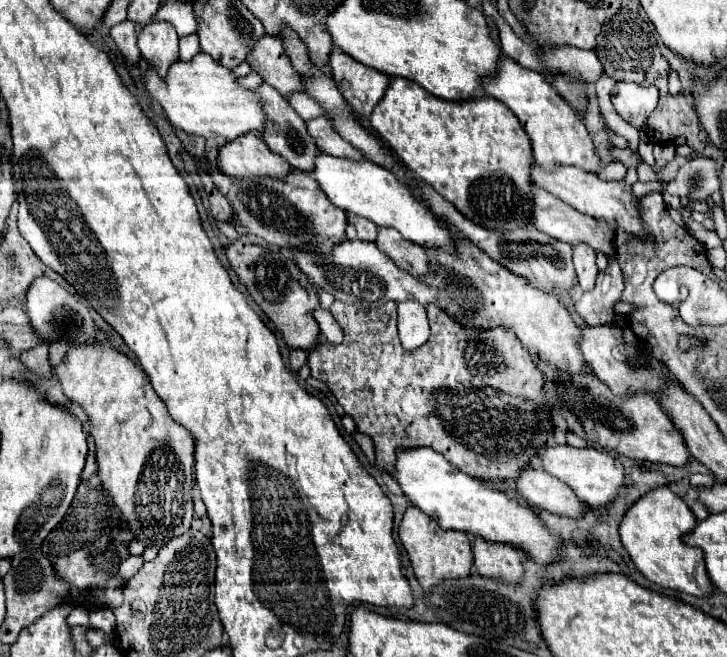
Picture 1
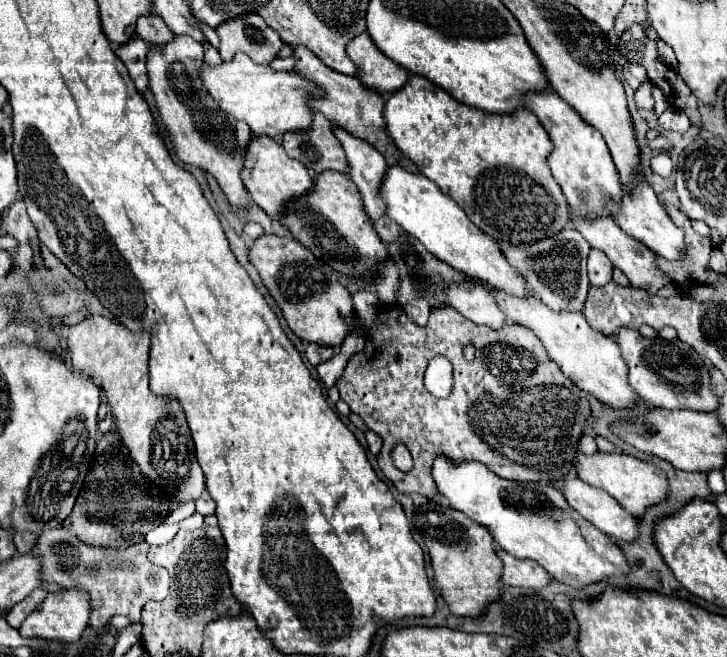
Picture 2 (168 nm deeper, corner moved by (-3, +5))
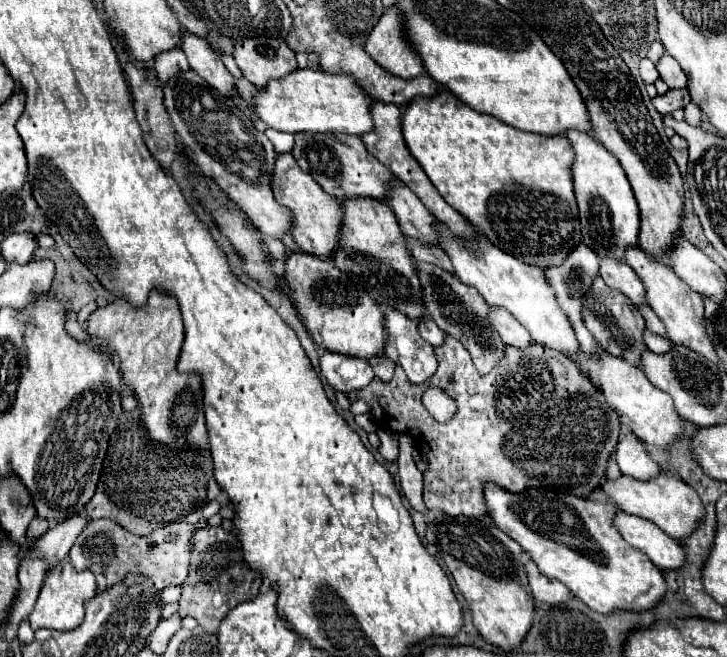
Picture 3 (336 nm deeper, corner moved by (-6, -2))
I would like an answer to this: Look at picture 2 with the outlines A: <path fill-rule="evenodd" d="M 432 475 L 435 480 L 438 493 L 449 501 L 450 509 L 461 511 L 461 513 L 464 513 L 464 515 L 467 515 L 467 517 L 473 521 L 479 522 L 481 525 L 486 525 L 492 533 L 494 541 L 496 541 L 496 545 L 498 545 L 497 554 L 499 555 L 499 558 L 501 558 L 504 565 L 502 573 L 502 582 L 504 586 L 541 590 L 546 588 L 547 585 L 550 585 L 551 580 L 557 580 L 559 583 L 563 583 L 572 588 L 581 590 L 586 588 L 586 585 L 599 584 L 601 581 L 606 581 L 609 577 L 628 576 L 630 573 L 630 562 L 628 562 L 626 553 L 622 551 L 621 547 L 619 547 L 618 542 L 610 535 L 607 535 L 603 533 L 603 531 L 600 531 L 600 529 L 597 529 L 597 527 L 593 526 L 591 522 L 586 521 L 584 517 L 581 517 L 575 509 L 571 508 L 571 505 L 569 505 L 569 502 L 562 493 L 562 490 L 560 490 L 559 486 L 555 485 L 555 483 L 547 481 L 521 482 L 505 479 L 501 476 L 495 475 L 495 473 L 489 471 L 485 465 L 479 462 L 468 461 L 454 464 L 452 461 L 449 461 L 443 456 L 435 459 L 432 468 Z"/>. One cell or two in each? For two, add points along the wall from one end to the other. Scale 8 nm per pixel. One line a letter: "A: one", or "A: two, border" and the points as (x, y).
A: two, border (498, 548), (501, 547), (518, 558), (527, 558), (535, 561), (552, 579)

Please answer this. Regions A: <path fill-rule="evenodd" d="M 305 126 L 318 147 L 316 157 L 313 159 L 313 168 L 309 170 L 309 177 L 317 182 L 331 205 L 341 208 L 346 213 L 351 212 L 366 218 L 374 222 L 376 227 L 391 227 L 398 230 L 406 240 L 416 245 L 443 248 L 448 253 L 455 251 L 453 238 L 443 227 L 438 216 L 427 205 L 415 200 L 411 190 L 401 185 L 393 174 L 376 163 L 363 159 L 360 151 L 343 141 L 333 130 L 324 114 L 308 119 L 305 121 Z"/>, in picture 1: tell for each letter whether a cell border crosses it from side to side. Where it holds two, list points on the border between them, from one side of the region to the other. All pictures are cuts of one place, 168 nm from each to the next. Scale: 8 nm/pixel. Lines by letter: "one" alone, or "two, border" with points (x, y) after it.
A: two, border (318, 151), (326, 151), (338, 157), (362, 159)

